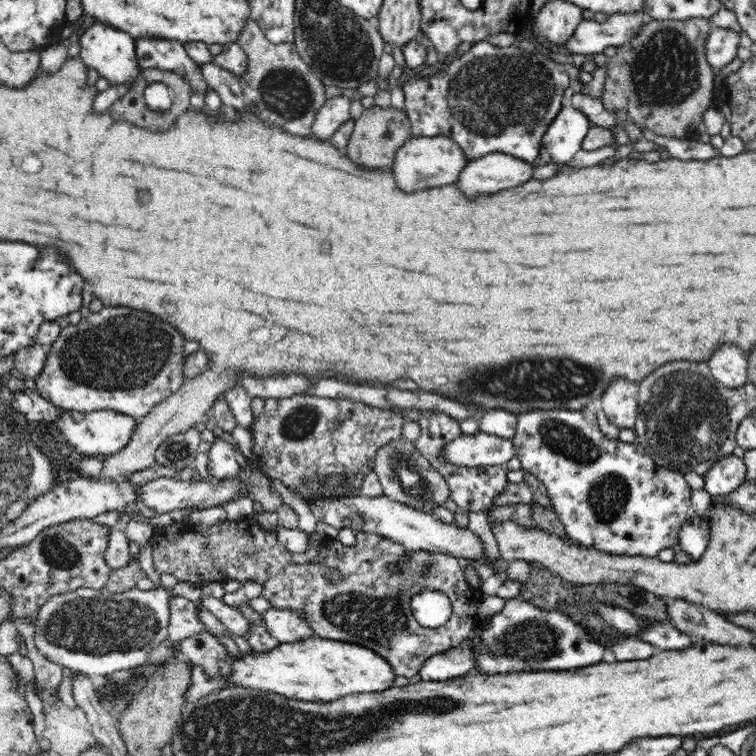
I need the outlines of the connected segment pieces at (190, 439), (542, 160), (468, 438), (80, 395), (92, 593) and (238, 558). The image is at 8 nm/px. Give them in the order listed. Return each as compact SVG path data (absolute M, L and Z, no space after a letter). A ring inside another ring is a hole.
M195 427L173 434L157 446L155 460L162 466L178 472L194 468L194 460L198 456L202 441L200 432Z
M562 106L556 118L544 133L539 157L532 162L536 167L544 164L566 164L581 150L582 140L592 124L588 117L573 106Z
M482 431L474 435L458 436L442 450L444 461L465 467L506 466L508 460L514 456L512 439L489 435Z
M119 305L105 306L100 311L90 313L87 317L81 319L77 325L70 324L62 328L56 342L52 342L42 370L37 377L34 377L36 394L39 394L46 402L50 402L54 407L63 408L63 410L72 410L76 412L111 410L132 416L139 421L142 417L146 416L156 404L159 404L159 402L162 402L165 398L168 398L168 396L172 396L185 381L185 377L183 376L183 365L184 360L186 360L184 354L185 341L186 339L180 334L180 330L177 330L175 326L164 322L161 318L149 312L128 308L126 306L120 307Z
M164 587L141 591L137 588L126 592L110 592L104 588L79 588L72 592L64 592L58 596L50 596L38 612L34 643L40 653L56 662L61 667L70 668L74 673L84 675L100 674L109 676L118 670L130 670L134 667L148 665L150 651L169 639L167 630L170 620L169 600L173 593Z
M256 518L201 525L188 520L158 527L150 538L153 563L159 574L173 574L185 590L209 582L256 581L262 585L292 562L291 553L279 543L275 531L263 531Z

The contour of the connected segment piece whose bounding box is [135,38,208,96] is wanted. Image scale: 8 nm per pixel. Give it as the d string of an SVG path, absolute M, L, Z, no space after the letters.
M135 39L135 53L140 68L176 72L190 81L190 89L205 96L208 86L200 65L188 56L183 43L166 39Z

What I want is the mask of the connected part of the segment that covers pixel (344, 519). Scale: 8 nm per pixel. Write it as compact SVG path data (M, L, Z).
M382 495L376 497L368 496L340 496L338 498L322 497L309 506L316 520L326 522L338 530L342 528L352 528L353 531L360 530L367 533L374 533L404 545L406 551L427 550L428 552L441 552L450 554L458 558L463 563L470 560L486 562L493 568L493 575L500 580L507 581L506 562L490 562L484 556L484 544L480 538L472 531L461 528L456 523L446 523L430 513L420 509L410 508L410 506L396 502L389 496Z

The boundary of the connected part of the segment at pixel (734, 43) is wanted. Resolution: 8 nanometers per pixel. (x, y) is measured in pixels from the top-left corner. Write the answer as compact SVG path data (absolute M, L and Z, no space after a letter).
M718 27L712 33L708 33L705 42L705 55L712 70L719 71L723 66L732 62L737 57L740 35L732 29Z

